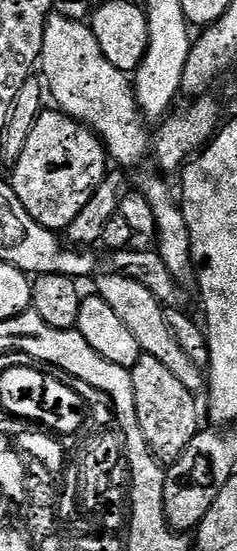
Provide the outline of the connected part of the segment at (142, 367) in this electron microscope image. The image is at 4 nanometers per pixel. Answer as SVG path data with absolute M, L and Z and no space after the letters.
M142 353L136 360L132 376L132 392L136 392L136 416L150 453L163 464L174 462L192 444L200 429L196 394L184 388L172 373L156 360Z

